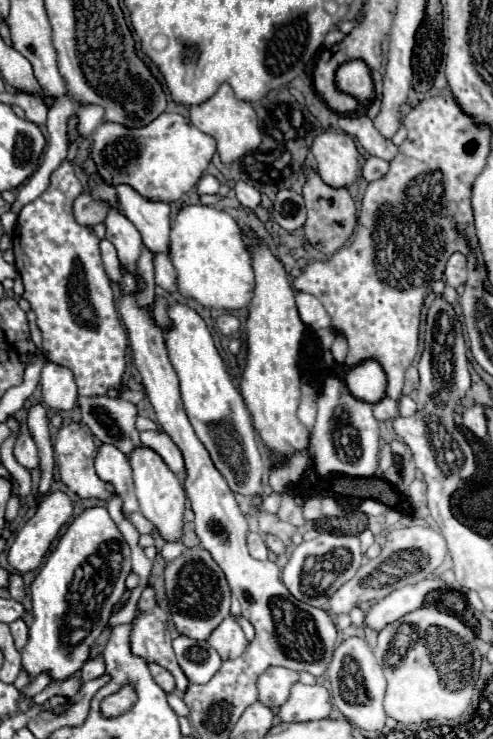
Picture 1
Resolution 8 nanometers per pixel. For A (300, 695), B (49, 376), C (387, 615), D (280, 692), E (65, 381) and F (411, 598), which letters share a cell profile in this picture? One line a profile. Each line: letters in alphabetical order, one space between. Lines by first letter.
A
B E
C F
D

